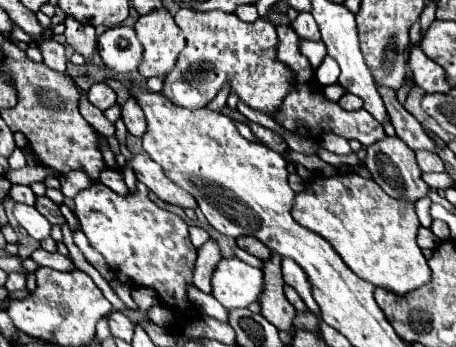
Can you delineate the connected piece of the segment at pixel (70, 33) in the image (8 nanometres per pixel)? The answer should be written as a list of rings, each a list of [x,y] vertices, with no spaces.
[[[67,16],[65,38],[67,38],[67,44],[75,52],[79,52],[87,62],[91,62],[91,58],[95,56],[95,50],[97,50],[97,32],[93,26],[81,24],[81,22],[73,20],[71,16]]]

